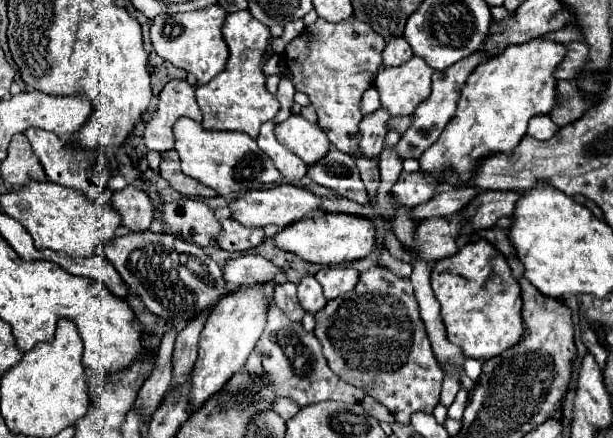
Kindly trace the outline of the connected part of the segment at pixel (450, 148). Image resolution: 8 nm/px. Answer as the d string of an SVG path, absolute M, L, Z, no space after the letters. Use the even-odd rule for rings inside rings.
M533 39L529 43L509 45L503 53L499 53L497 57L491 57L483 65L479 65L467 79L465 89L461 89L461 99L459 99L455 117L447 123L441 137L421 155L421 159L419 159L421 171L437 177L439 181L447 181L457 187L471 177L471 173L475 171L475 165L481 157L491 155L491 151L493 153L495 151L511 153L517 147L517 143L521 141L521 137L527 133L529 119L539 113L549 113L553 109L553 105L557 103L555 71L557 71L557 65L561 63L561 59L565 59L565 53L567 53L567 47L563 43L549 41L549 39ZM449 169L453 169L457 175L451 175Z

